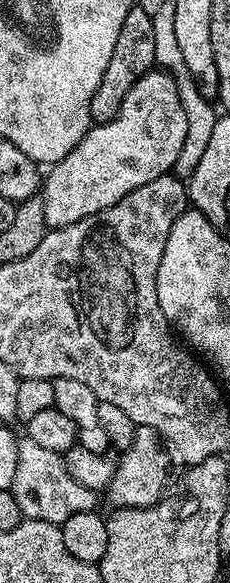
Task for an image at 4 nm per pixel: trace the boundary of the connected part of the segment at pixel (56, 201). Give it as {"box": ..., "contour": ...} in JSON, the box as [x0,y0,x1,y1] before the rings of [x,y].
{"box":[41,71,189,230],"contour":[[[167,71],[147,73],[125,95],[125,103],[121,103],[121,111],[113,115],[113,119],[104,125],[92,124],[91,128],[56,165],[46,170],[45,180],[41,185],[41,196],[45,203],[45,223],[48,230],[69,227],[69,223],[77,223],[81,219],[89,219],[89,215],[97,215],[97,211],[105,211],[105,207],[113,207],[129,191],[137,191],[137,187],[145,187],[152,179],[161,179],[161,175],[171,173],[175,168],[178,156],[185,147],[186,132],[189,119],[178,94],[177,83]]]}

